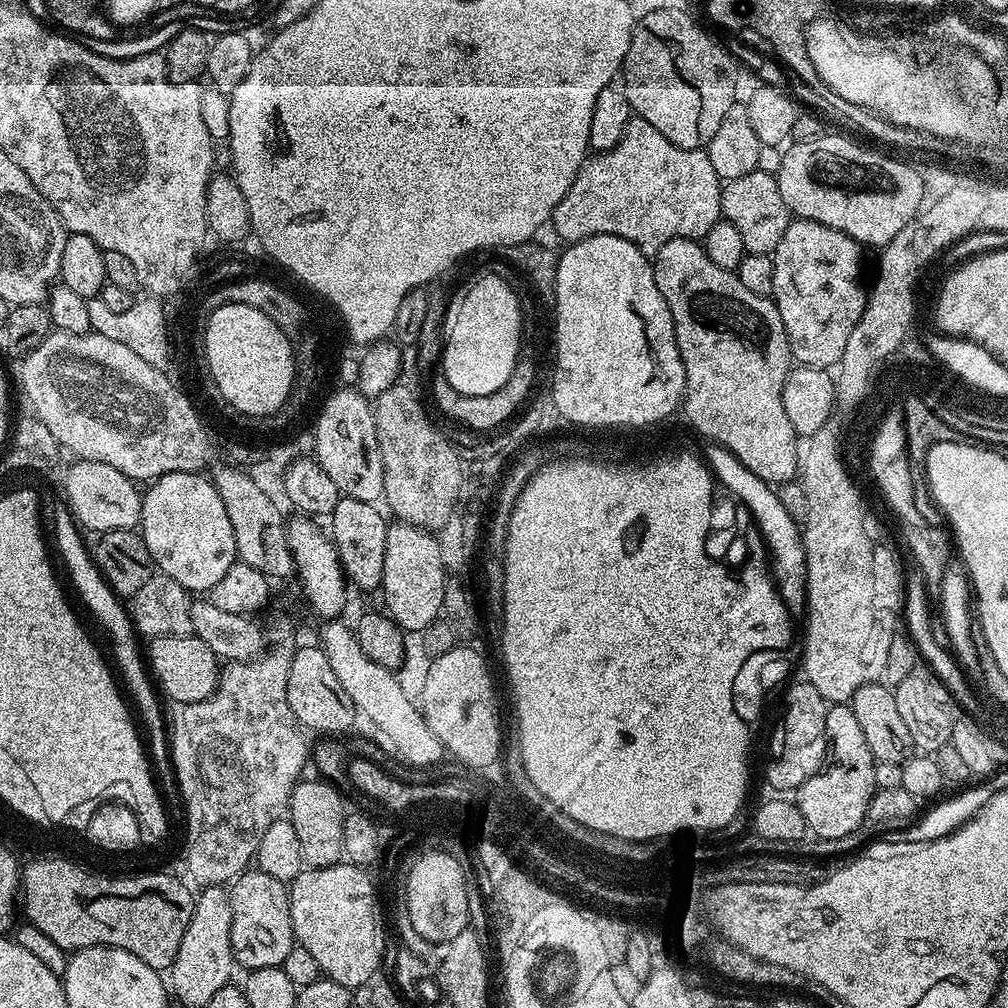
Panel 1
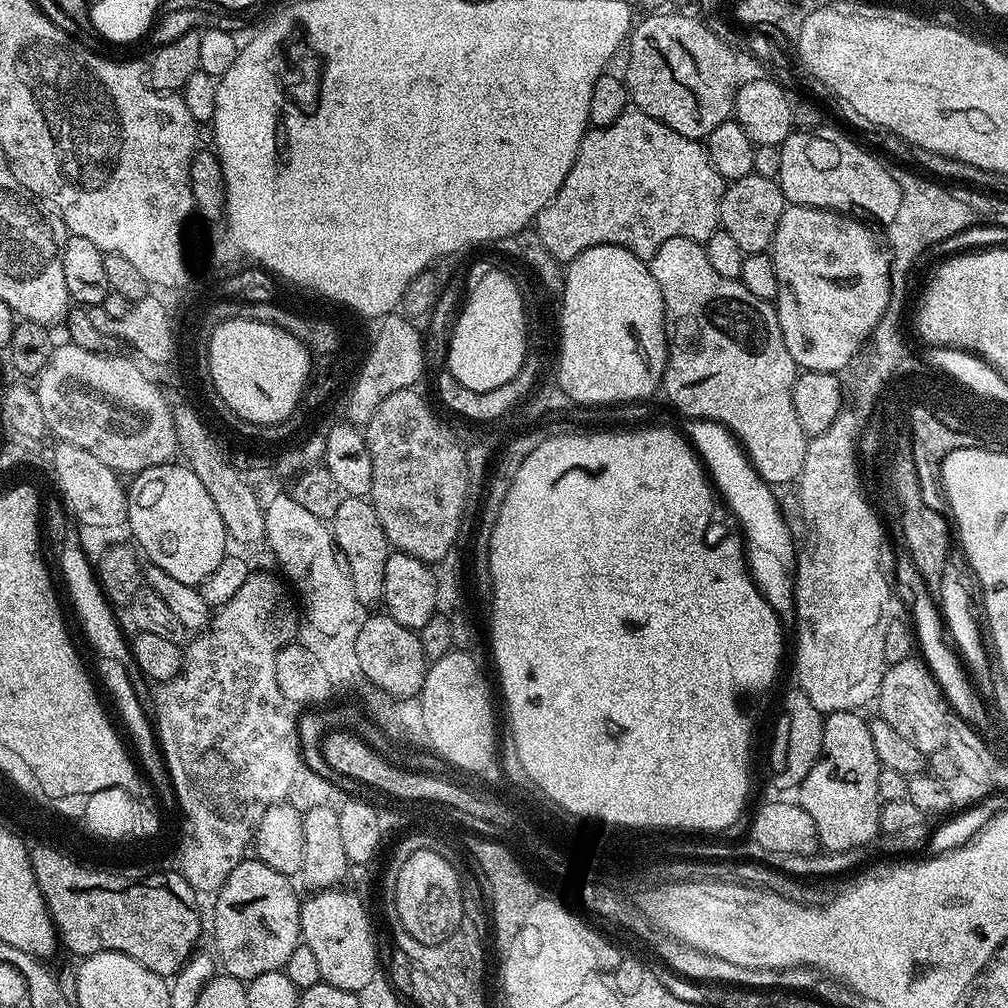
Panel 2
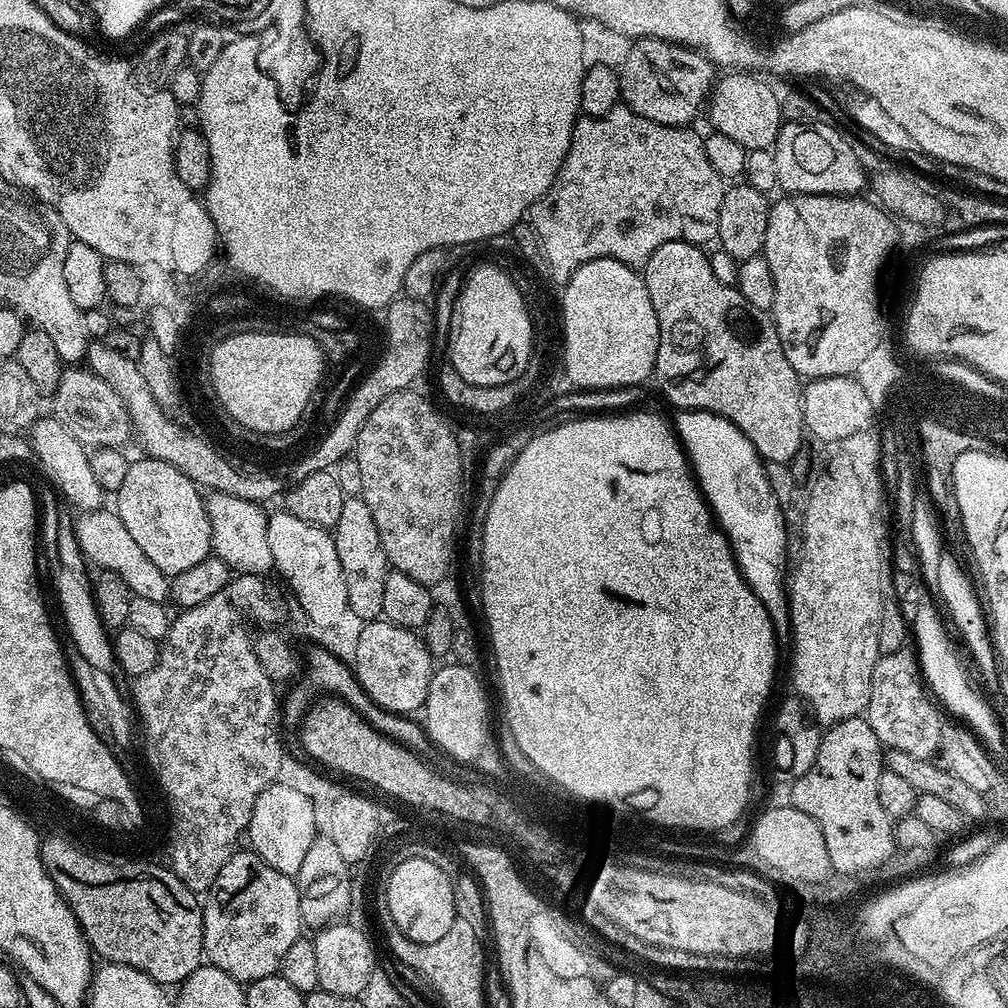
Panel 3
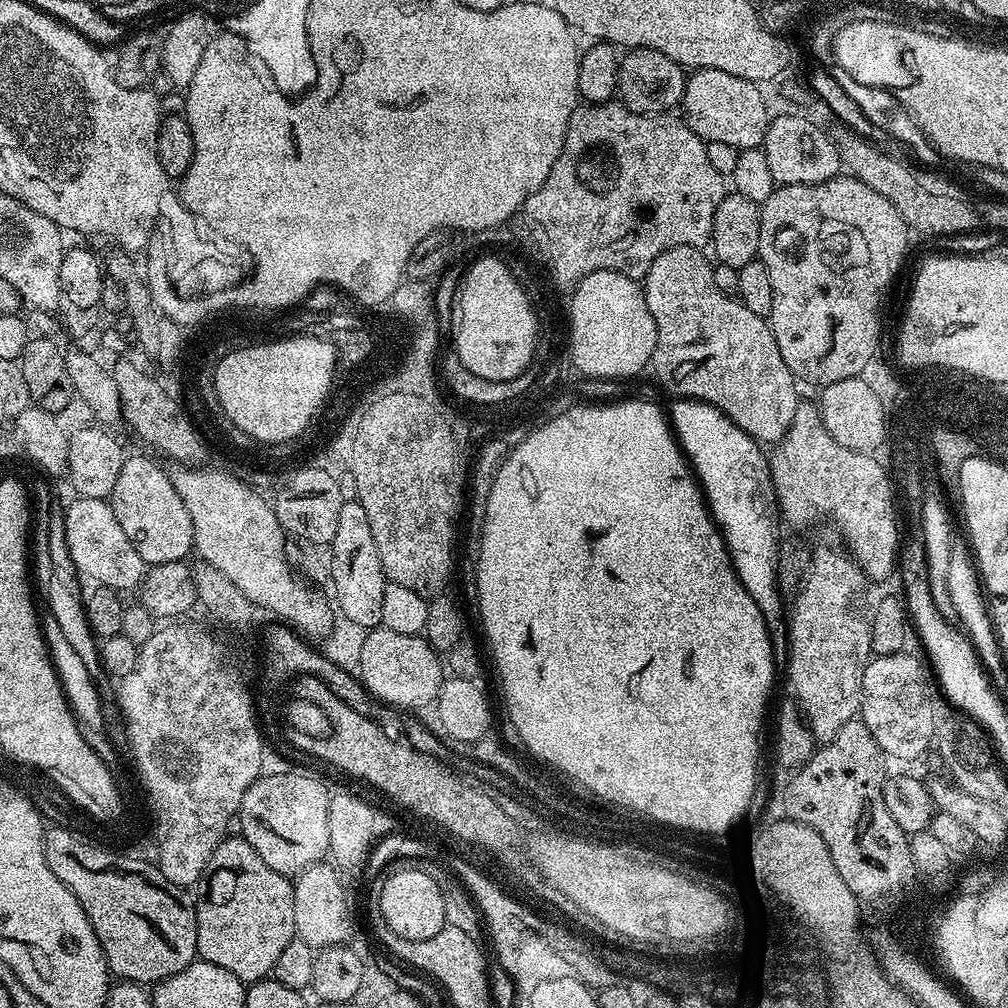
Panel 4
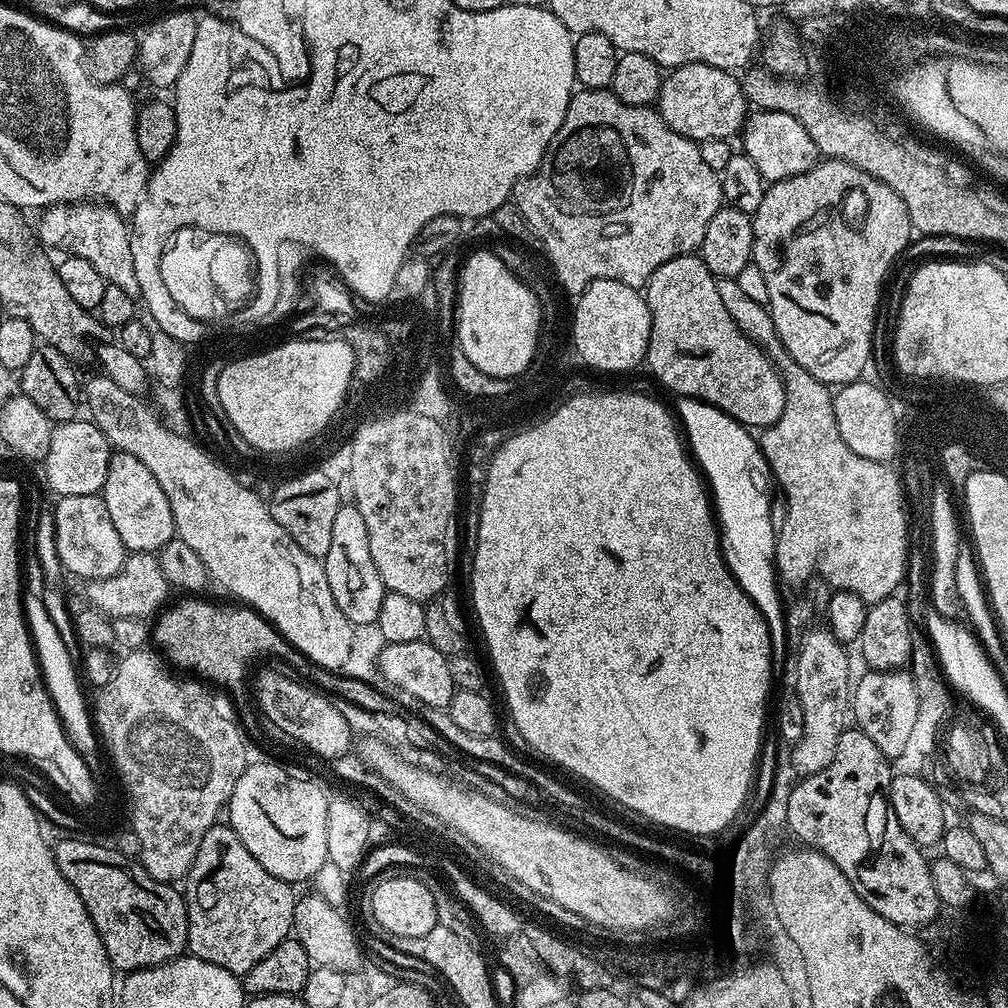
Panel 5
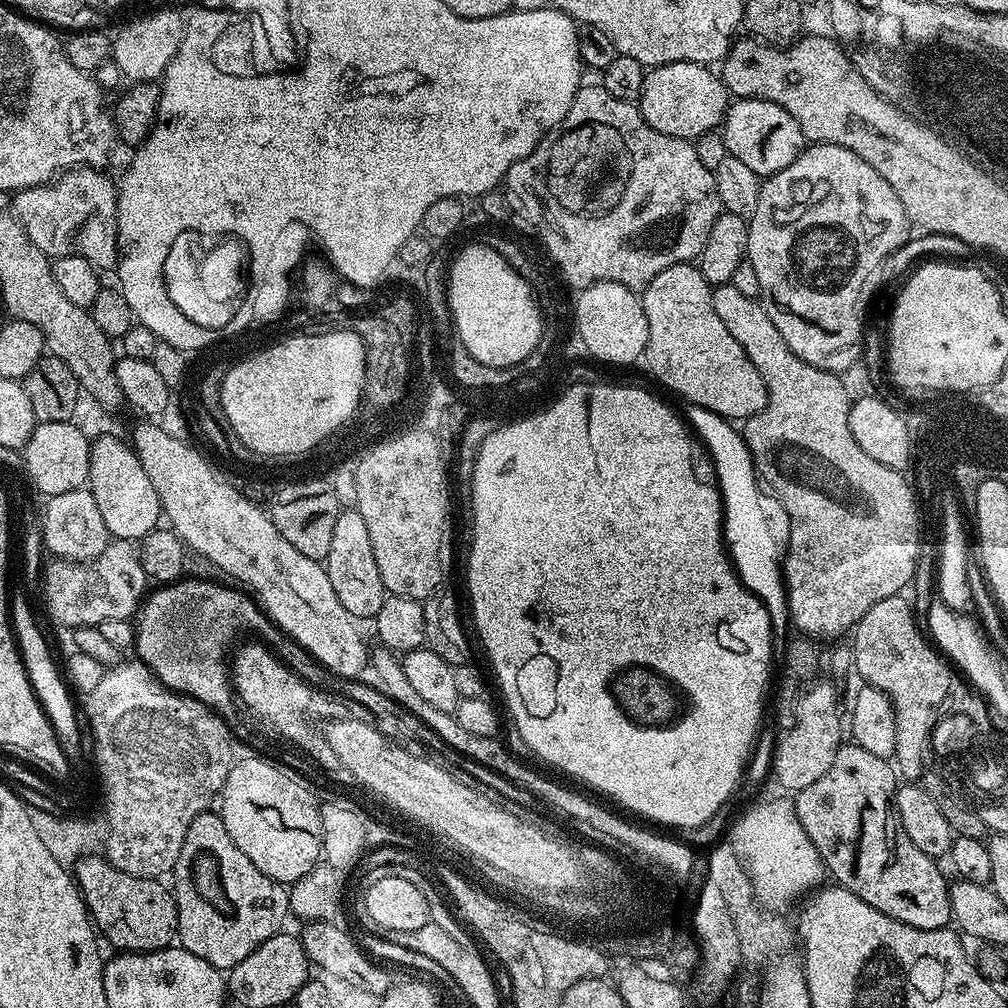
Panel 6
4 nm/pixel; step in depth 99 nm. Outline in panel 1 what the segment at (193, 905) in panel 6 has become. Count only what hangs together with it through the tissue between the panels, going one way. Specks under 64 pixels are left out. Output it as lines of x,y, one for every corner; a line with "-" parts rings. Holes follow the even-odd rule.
245,870
231,885
230,897
233,914
233,921
230,922
230,946
233,947
235,963
240,968
244,967
244,970
281,967
296,939
285,881
270,878
270,874
259,870

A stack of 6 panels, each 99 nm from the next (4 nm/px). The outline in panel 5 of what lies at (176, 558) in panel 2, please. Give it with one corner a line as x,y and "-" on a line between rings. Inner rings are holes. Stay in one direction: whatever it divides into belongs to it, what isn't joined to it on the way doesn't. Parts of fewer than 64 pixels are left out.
117,451
110,456
102,495
106,510
110,510
110,522
114,522
114,530
118,530
118,538
122,538
129,553
159,553
160,548
176,536
174,514
166,494
162,494
162,486
158,486
154,474
150,474
134,454

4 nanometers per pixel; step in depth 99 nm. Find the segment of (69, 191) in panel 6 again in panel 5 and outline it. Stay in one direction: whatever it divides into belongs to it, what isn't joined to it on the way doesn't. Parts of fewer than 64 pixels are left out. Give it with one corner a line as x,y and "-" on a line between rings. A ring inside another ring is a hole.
92,202
56,204
43,209
39,216
40,225
36,232
45,249
57,248
60,254
86,258
86,262
102,274
105,284
113,284
118,286
118,290
126,290
126,294
139,297
138,274
134,274
134,258
130,255
130,228
117,209

